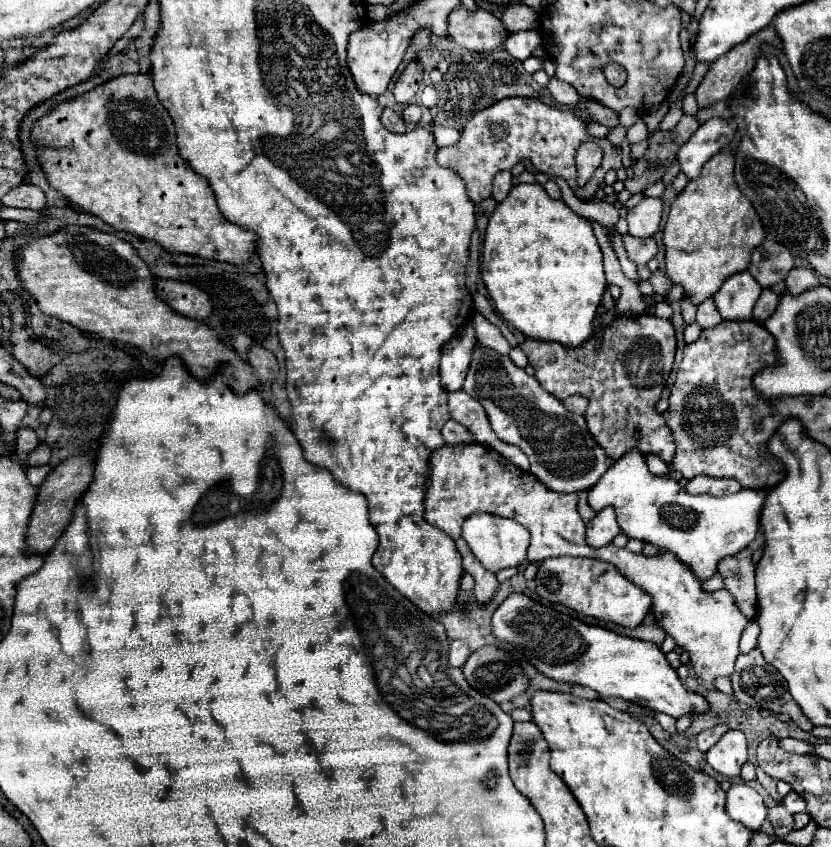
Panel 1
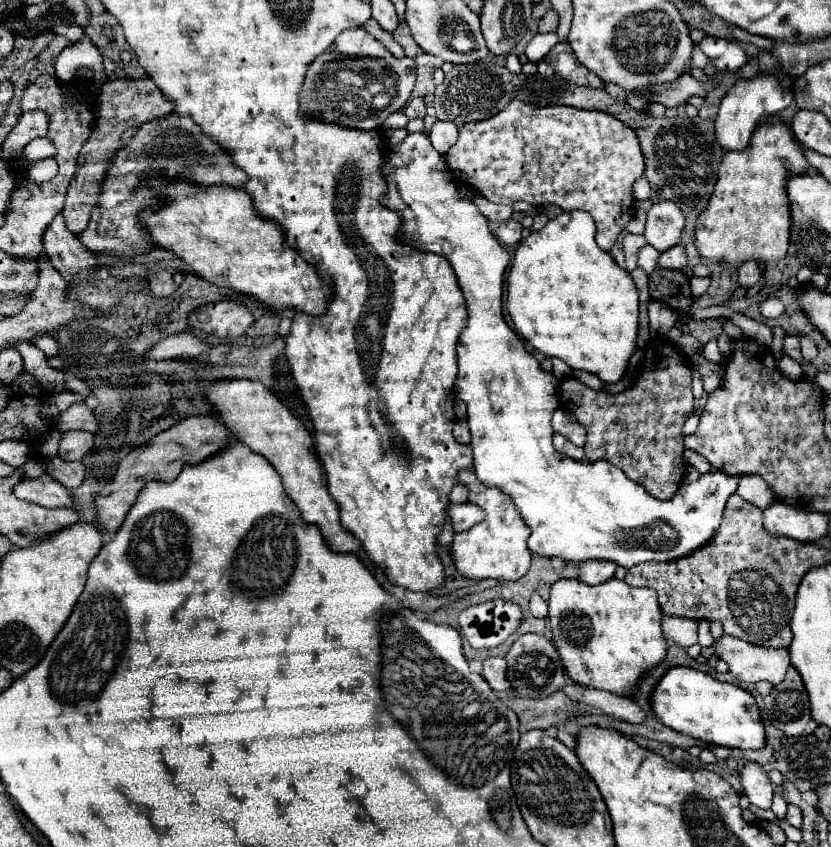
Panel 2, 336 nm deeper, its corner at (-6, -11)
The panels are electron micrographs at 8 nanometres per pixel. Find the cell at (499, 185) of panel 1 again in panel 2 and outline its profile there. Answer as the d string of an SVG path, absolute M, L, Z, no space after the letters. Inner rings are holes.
M506 220L500 224L496 236L506 246L518 246L518 242L522 240L522 224L516 220Z

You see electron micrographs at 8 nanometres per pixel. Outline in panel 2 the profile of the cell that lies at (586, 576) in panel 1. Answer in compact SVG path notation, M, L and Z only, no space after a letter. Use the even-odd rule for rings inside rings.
M616 578L600 586L558 580L550 590L548 620L568 678L574 684L606 690L620 698L632 698L638 692L638 680L662 664L668 652L654 590L634 588Z

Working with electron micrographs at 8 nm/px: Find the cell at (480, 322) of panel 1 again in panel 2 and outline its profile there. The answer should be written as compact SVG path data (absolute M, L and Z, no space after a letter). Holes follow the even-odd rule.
M560 408L554 412L552 426L554 426L554 432L568 438L572 444L576 444L576 446L586 444L586 428L578 420L574 420L574 416L570 416L566 410Z

